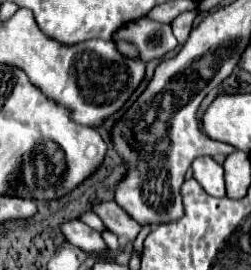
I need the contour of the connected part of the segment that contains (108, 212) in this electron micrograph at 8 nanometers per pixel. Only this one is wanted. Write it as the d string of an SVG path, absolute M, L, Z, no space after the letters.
M114 200L98 202L92 206L92 210L100 216L100 220L110 232L114 232L116 236L124 236L128 240L136 240L140 232L140 224L134 222L134 218L130 218L120 206L116 206Z

